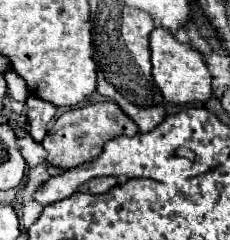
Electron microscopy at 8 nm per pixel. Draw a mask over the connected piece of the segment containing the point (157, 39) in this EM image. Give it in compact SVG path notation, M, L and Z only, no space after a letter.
M156 27L150 35L152 51L152 77L164 95L166 103L184 105L194 101L208 101L212 97L212 75L204 63L204 57L186 43L180 43L168 29Z

